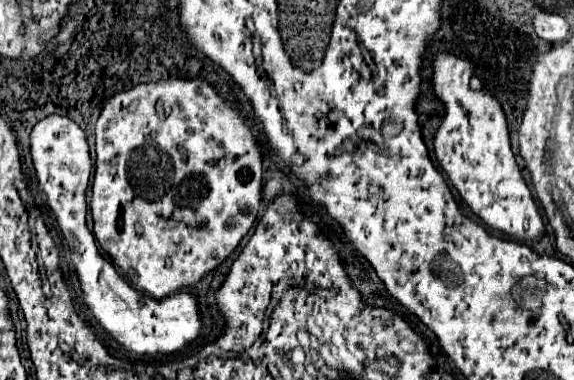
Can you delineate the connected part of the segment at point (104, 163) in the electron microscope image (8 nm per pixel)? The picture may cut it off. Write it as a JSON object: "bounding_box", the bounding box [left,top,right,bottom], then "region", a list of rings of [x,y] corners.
{"bounding_box":[90,77,262,299],"region":[[[204,77],[138,83],[104,103],[96,123],[96,173],[90,201],[94,235],[138,291],[162,299],[216,269],[254,225],[262,187],[258,139],[244,117]]]}

